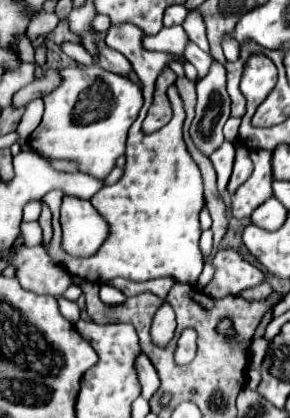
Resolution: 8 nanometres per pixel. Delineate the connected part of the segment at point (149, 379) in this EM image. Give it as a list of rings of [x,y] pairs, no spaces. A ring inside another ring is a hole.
[[[141,354],[141,356],[137,358],[137,374],[139,374],[141,395],[144,396],[146,400],[149,400],[159,388],[160,380],[157,370],[153,368],[151,360],[149,360],[145,354]]]

